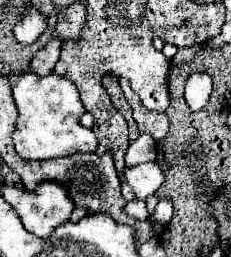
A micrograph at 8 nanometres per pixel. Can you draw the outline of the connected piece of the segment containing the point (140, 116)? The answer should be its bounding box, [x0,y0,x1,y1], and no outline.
[118,79,168,139]

